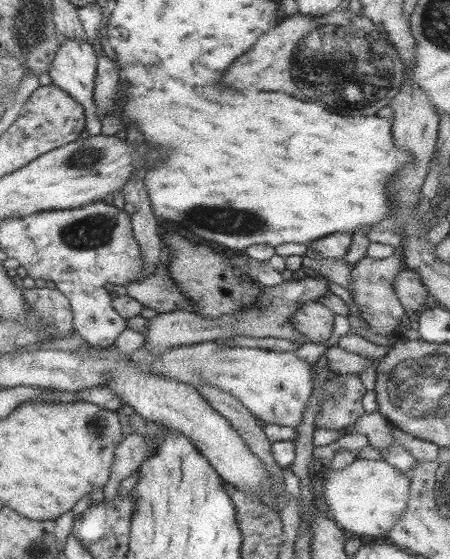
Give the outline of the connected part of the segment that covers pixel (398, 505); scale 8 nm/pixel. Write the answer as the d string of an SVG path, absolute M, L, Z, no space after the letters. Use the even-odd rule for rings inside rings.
M357 459L352 463L349 464L346 468L343 468L342 470L334 470L330 469L323 477L324 479L324 495L322 498L322 501L327 505L330 516L345 532L347 532L349 535L352 535L354 537L360 537L363 540L368 540L371 537L376 536L384 536L387 534L387 532L394 526L394 523L399 519L399 516L404 512L404 509L406 508L406 505L408 504L408 497L409 497L409 484L410 479L405 475L404 472L400 471L400 469L396 469L389 463L387 463L385 460L370 460L370 459Z

